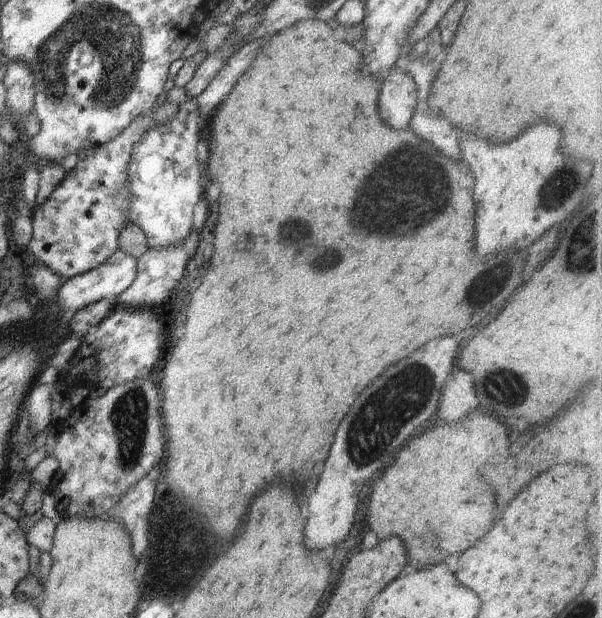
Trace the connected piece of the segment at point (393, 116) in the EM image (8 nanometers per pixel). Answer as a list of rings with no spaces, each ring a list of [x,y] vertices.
[[[395,69],[381,82],[379,116],[391,128],[405,130],[415,115],[417,97],[413,77],[407,72]]]

